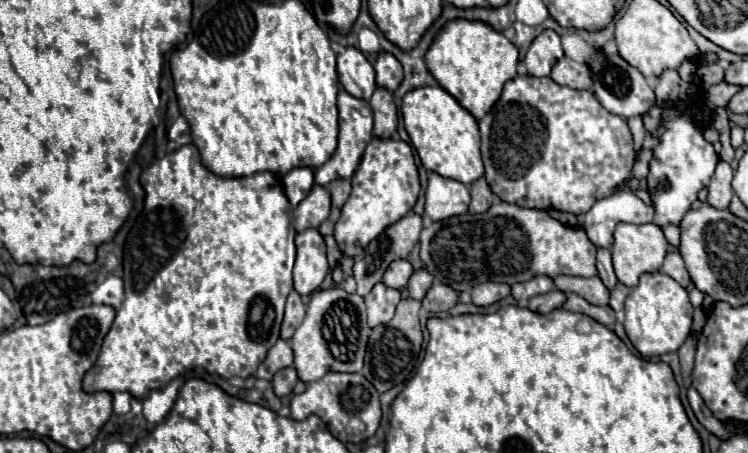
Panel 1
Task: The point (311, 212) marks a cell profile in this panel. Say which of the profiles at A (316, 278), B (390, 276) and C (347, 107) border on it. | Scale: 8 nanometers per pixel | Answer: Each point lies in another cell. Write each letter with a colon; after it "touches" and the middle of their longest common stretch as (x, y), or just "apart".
A: touches (307, 229)
B: apart
C: touches (320, 184)

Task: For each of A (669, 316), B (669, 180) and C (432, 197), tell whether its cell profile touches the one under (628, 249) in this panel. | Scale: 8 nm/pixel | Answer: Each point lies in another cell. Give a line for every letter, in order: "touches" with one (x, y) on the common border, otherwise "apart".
A: touches (641, 274)
B: touches (657, 226)
C: apart

